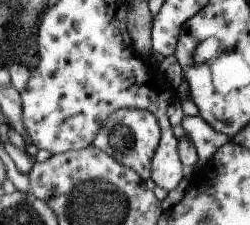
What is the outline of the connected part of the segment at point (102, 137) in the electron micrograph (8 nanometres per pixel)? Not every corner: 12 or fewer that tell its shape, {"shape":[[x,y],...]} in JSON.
{"shape":[[119,110],[93,147],[146,181],[162,133],[143,110]]}

